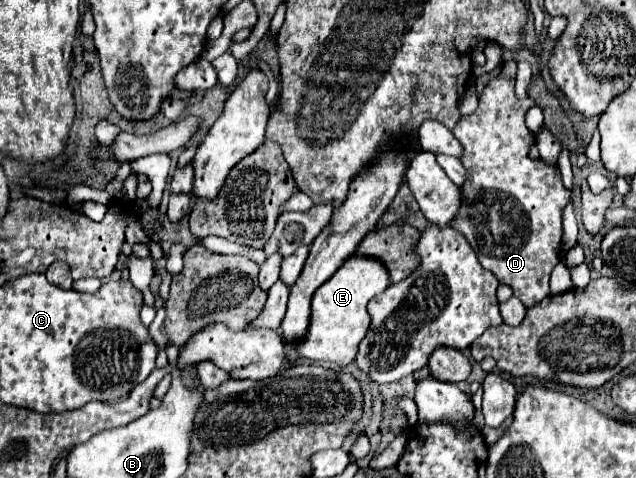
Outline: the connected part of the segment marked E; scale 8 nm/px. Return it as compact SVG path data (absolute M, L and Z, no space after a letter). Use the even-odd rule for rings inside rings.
M368 256L348 258L334 272L334 276L326 280L312 296L308 334L302 342L296 342L298 356L316 362L334 362L338 366L348 366L356 358L358 344L370 326L370 314L366 310L366 304L376 294L384 292L388 284L388 272L380 260Z

